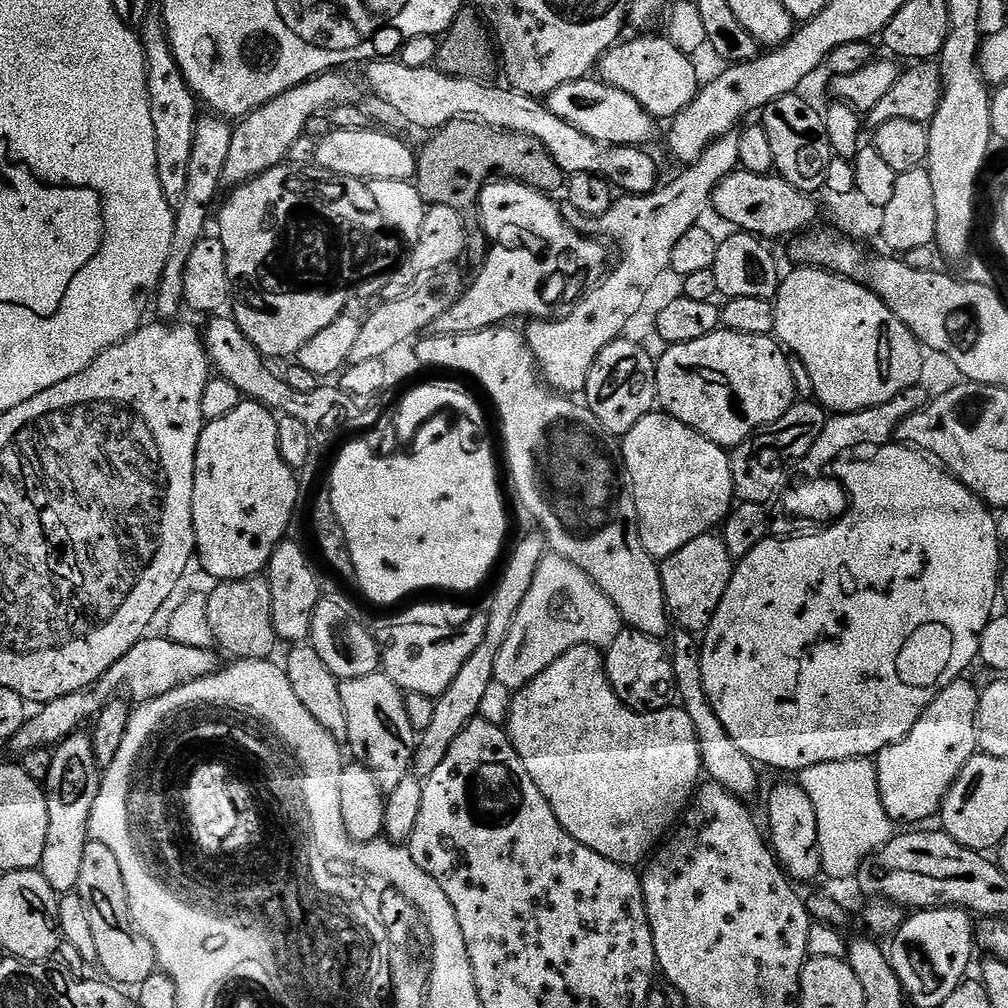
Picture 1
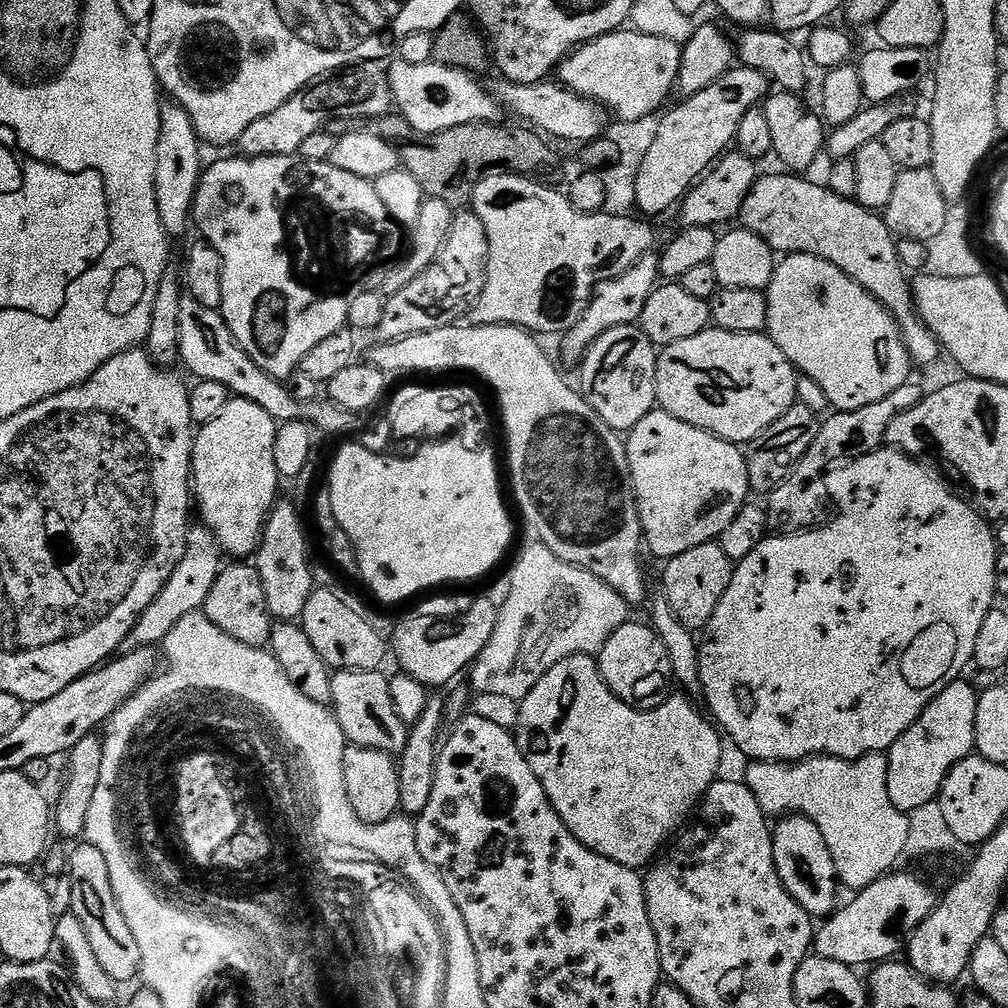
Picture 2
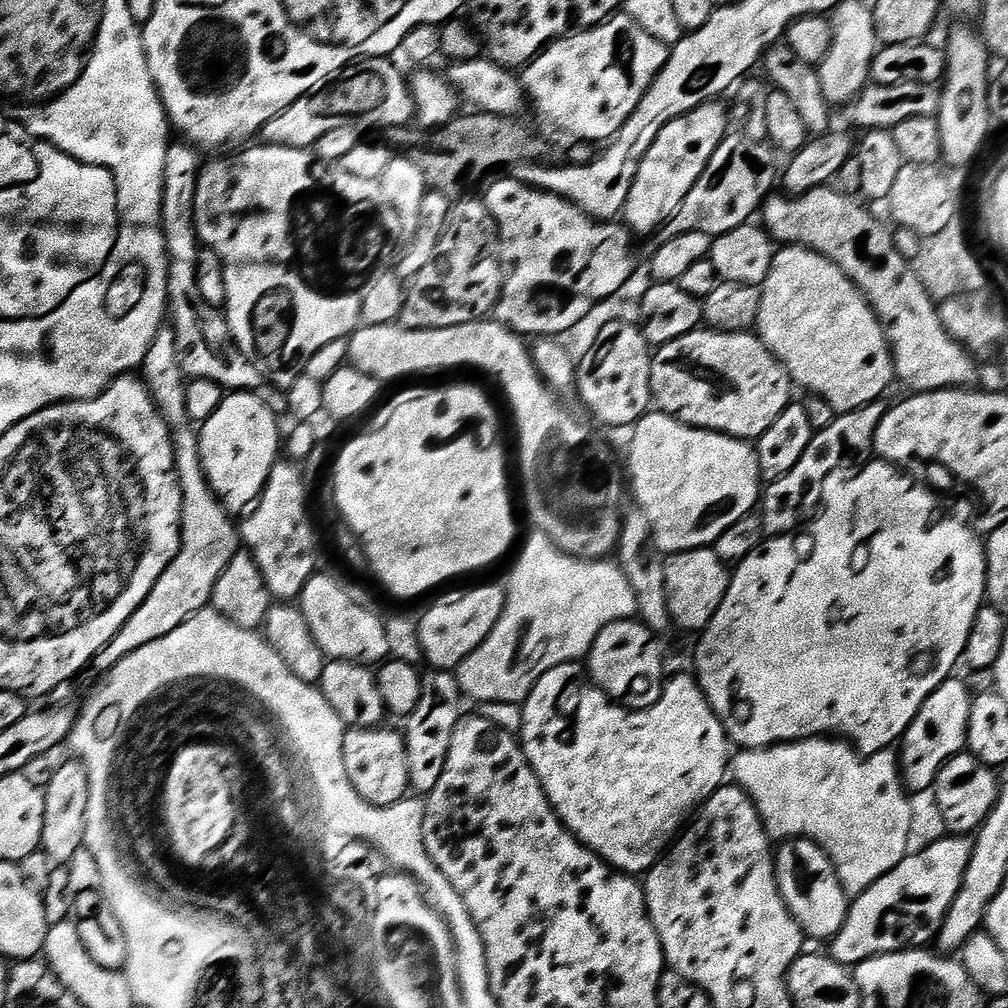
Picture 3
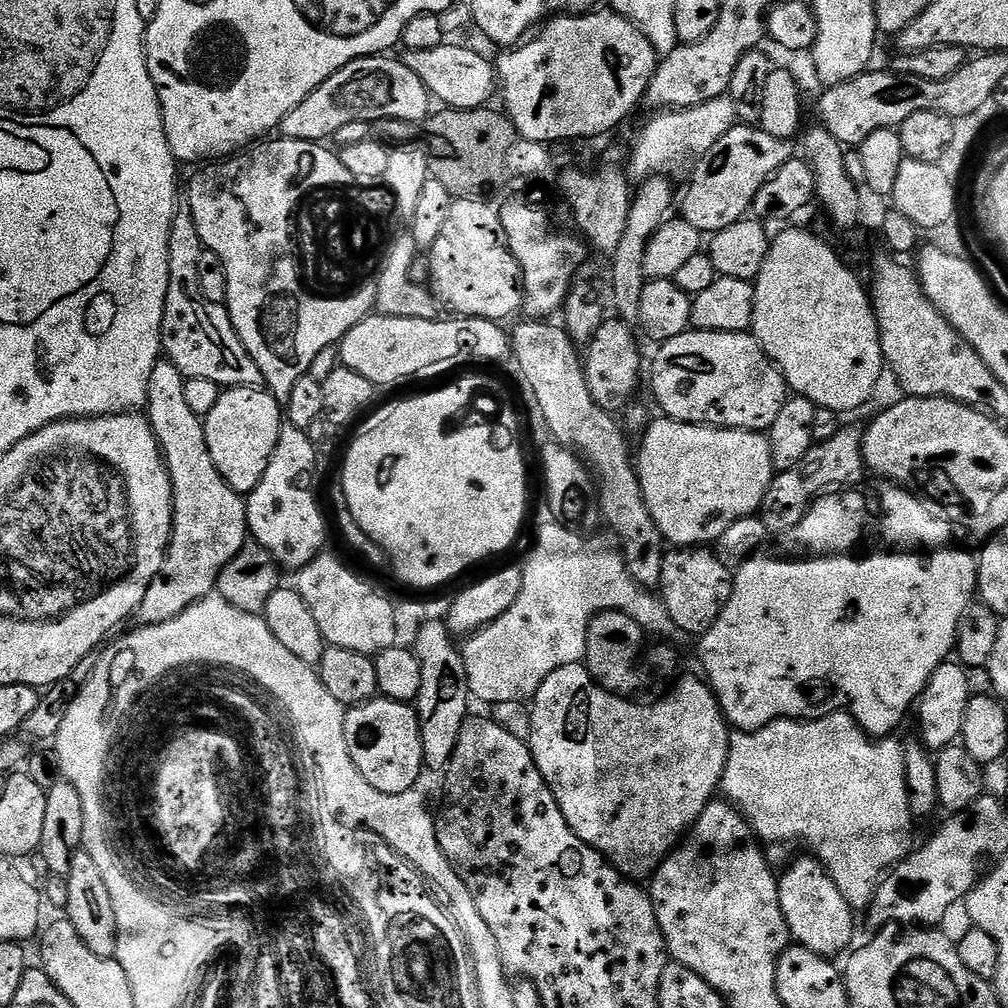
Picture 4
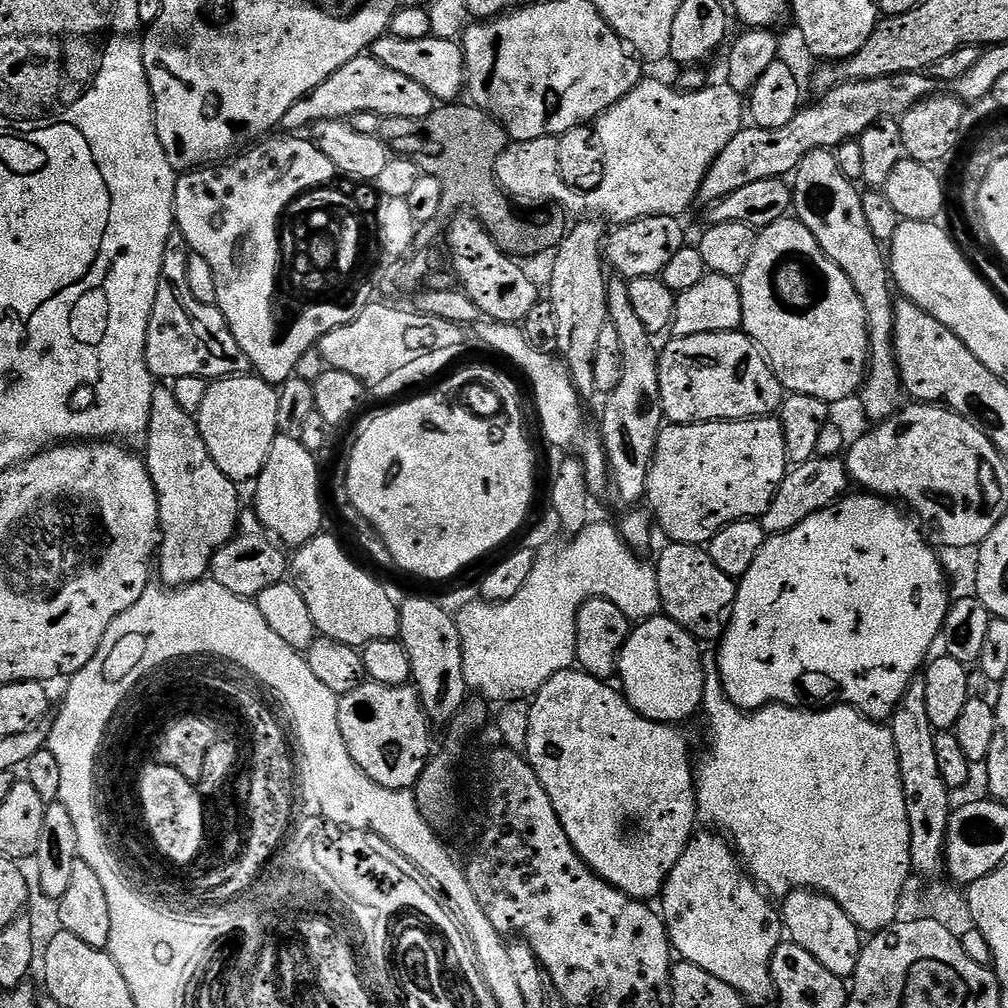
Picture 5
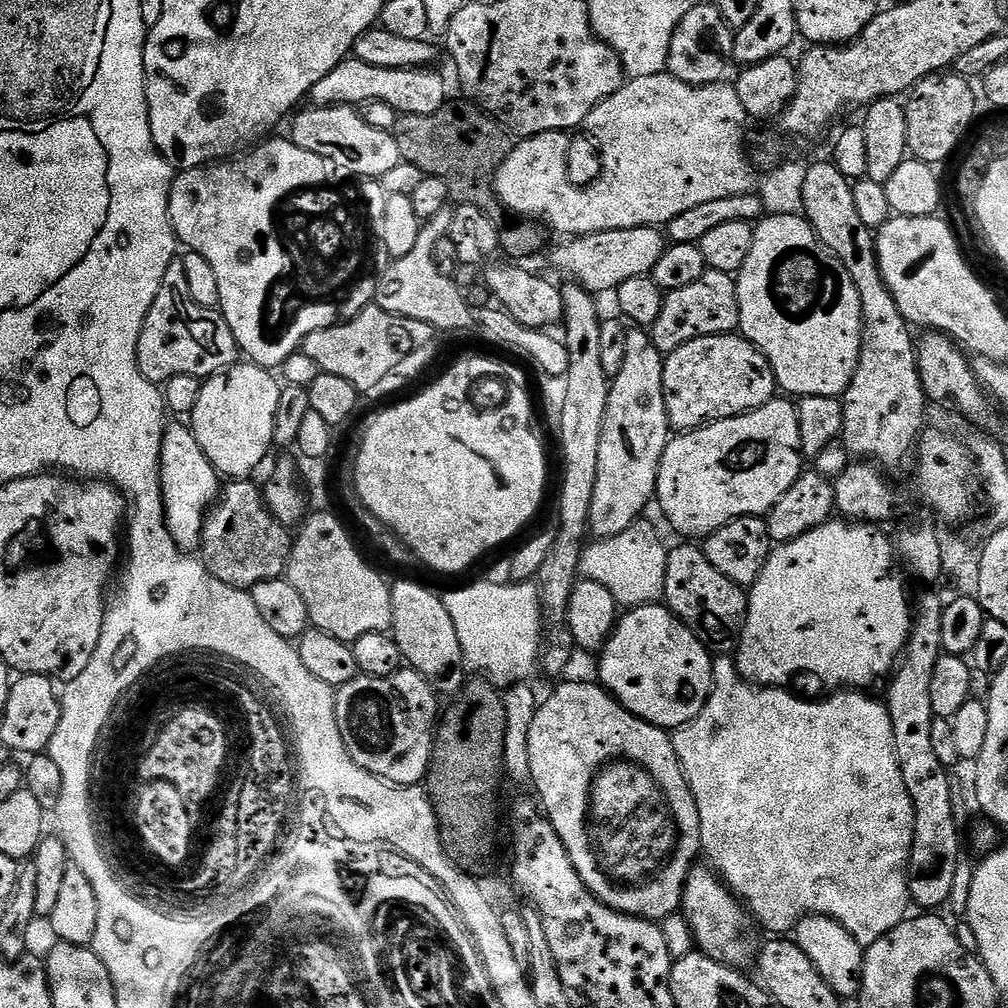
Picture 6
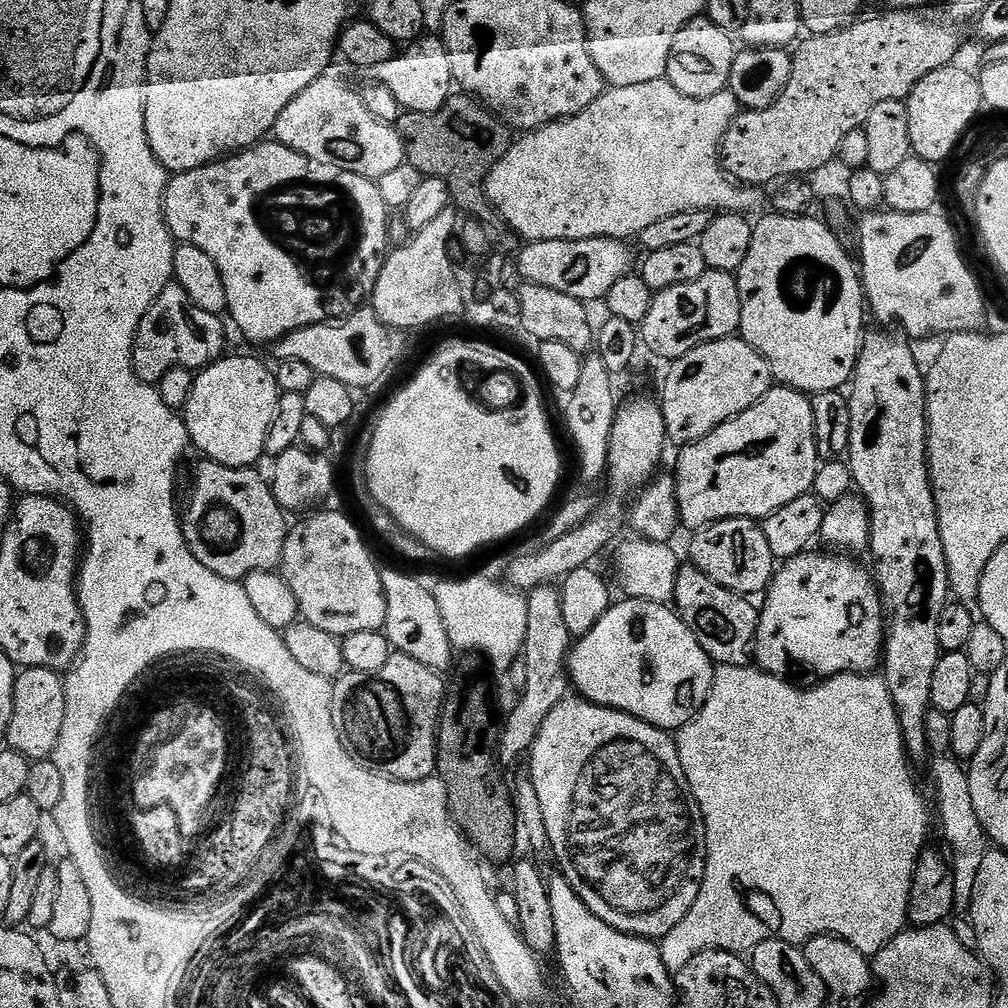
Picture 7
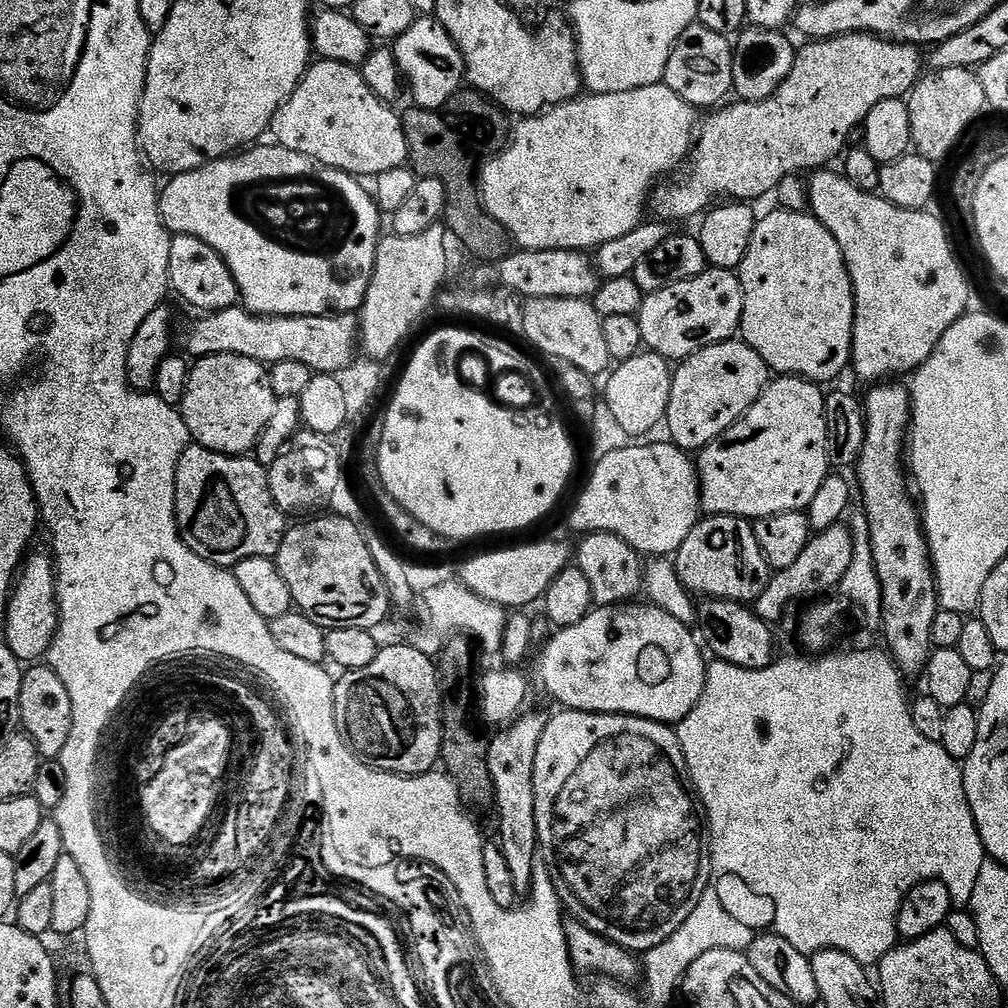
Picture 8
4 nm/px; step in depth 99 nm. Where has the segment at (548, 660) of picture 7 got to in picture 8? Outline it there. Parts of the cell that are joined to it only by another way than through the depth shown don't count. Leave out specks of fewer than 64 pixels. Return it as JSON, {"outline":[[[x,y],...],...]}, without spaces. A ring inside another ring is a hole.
{"outline":[[[521,715],[511,724],[501,727],[496,737],[488,740],[488,765],[490,766],[490,778],[492,779],[492,791],[494,793],[494,809],[500,815],[500,837],[498,843],[504,852],[506,862],[512,864],[513,869],[520,874],[531,873],[532,856],[538,852],[536,839],[536,811],[534,810],[534,758],[538,754],[538,742],[542,742],[545,717]]]}

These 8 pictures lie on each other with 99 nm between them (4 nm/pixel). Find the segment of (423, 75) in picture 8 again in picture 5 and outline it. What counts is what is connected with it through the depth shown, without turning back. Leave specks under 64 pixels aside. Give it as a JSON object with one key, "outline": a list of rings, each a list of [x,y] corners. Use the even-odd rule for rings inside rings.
{"outline":[[[365,54],[346,62],[342,70],[330,74],[322,86],[318,86],[309,96],[304,96],[290,110],[286,110],[286,118],[282,125],[288,134],[300,134],[317,124],[325,124],[328,120],[347,121],[354,114],[373,112],[385,118],[426,118],[431,114],[438,102],[426,90],[426,86],[418,86],[406,74],[397,74],[382,66],[370,54]]]}

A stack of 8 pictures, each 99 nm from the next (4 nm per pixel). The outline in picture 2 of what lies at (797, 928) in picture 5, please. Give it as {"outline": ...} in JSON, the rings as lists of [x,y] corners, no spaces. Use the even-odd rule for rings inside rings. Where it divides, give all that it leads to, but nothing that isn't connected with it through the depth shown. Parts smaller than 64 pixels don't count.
{"outline":[[[789,814],[775,821],[772,828],[772,845],[774,846],[774,866],[782,886],[813,918],[827,918],[836,911],[836,888],[838,881],[834,870],[834,858],[830,858],[830,846],[822,838],[822,830],[810,822],[810,818]]]}

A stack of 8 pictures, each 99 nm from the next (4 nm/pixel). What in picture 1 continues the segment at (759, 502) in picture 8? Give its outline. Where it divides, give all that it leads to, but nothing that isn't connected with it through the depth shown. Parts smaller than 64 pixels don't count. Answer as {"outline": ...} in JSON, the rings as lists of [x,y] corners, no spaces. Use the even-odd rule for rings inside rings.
{"outline":[[[653,410],[643,416],[622,438],[624,471],[632,490],[634,506],[640,523],[642,546],[658,562],[673,556],[686,542],[694,542],[702,534],[719,529],[734,507],[736,487],[732,477],[732,457],[725,449],[710,442],[702,434],[690,430],[678,418],[663,410]]]}

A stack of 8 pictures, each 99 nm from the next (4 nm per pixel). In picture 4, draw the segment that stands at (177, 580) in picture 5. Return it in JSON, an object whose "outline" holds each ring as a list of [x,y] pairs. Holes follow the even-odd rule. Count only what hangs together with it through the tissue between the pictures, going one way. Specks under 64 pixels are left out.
{"outline":[[[161,358],[156,361],[154,370],[150,370],[148,383],[148,402],[146,415],[148,424],[154,430],[160,452],[164,455],[164,465],[170,474],[172,487],[172,540],[168,543],[168,553],[162,562],[162,570],[150,582],[146,590],[146,598],[142,598],[138,609],[139,623],[161,624],[170,618],[178,618],[190,606],[217,591],[220,575],[226,565],[242,551],[249,543],[250,533],[247,522],[247,506],[245,497],[234,491],[228,485],[226,478],[218,474],[218,466],[214,466],[214,458],[210,458],[210,446],[206,446],[204,421],[186,402],[185,376],[167,360]]]}

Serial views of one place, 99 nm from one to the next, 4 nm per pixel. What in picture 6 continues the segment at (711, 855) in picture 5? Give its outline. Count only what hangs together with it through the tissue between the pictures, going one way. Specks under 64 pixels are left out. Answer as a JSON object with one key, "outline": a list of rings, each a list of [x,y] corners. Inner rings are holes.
{"outline":[[[697,866],[688,875],[688,880],[684,883],[682,915],[688,923],[688,929],[692,931],[692,939],[699,951],[737,970],[743,969],[743,964],[748,964],[751,960],[753,963],[753,917],[711,867]]]}

